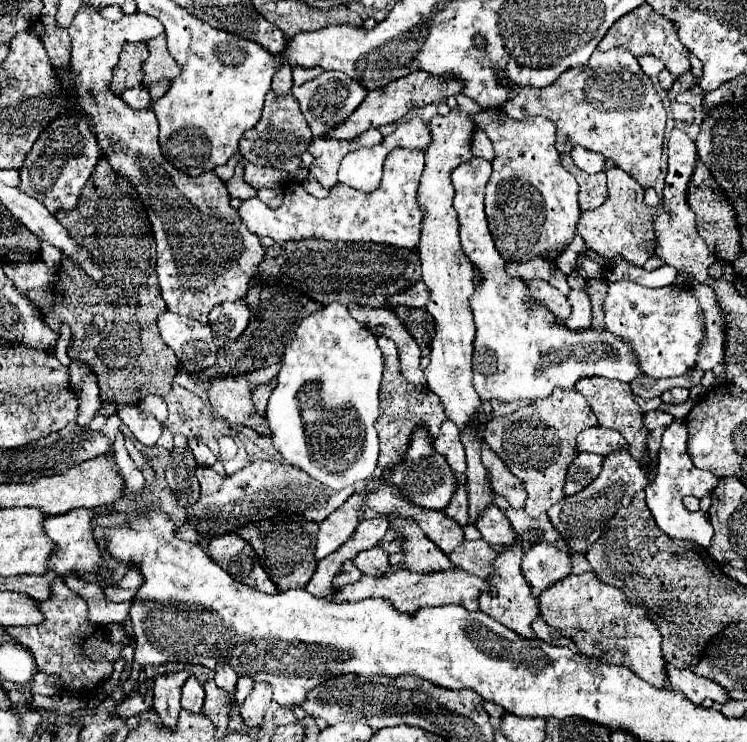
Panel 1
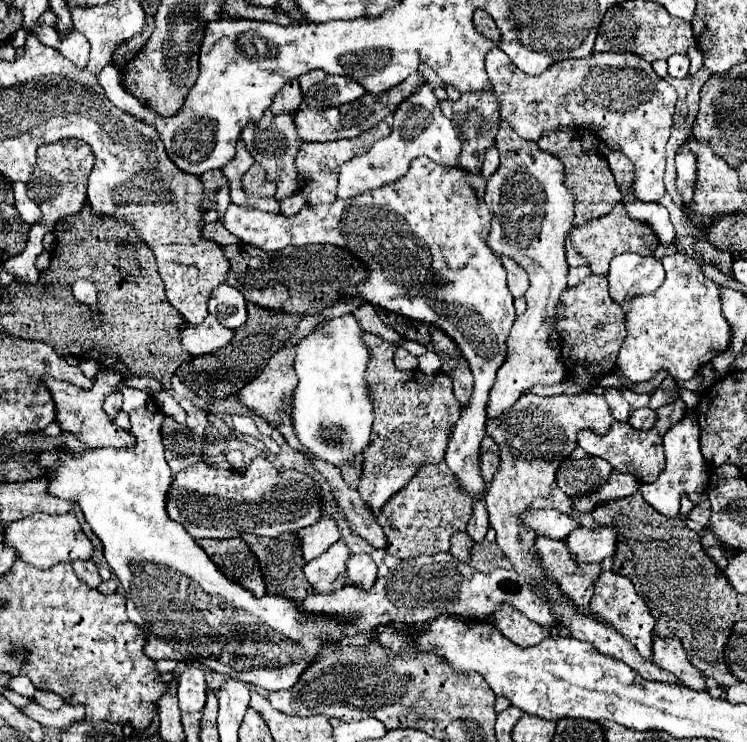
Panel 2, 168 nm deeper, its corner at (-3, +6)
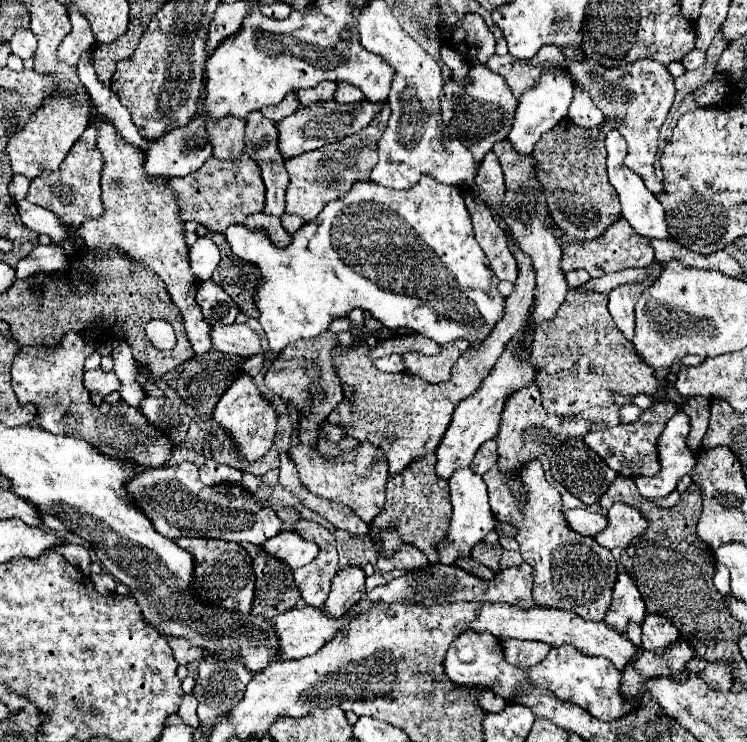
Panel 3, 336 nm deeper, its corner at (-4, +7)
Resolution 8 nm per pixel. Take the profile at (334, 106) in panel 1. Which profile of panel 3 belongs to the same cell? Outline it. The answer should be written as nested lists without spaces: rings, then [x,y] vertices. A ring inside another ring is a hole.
[[[339,82],[337,84],[337,92],[335,92],[335,102],[339,104],[353,104],[353,102],[361,102],[363,100],[363,92],[347,82]]]

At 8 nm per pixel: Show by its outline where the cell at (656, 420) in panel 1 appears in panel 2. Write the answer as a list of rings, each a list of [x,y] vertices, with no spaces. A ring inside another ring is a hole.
[[[644,407],[644,409],[634,409],[632,415],[630,415],[630,425],[634,429],[648,429],[652,427],[656,421],[656,411],[650,409],[650,407]]]

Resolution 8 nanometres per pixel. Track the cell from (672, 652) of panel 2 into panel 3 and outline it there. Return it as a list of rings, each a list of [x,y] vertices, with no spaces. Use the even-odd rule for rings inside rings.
[[[645,614],[645,620],[641,624],[643,628],[643,648],[653,652],[663,652],[669,644],[673,644],[679,638],[679,632],[669,620],[663,616]]]

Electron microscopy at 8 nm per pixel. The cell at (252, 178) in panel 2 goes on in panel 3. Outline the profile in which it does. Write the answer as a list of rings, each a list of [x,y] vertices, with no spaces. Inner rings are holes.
[[[247,154],[237,160],[217,160],[211,156],[197,172],[185,178],[173,178],[171,188],[175,188],[179,214],[183,222],[199,222],[211,232],[225,232],[229,224],[243,224],[253,212],[261,212],[265,206],[265,184],[257,164]]]

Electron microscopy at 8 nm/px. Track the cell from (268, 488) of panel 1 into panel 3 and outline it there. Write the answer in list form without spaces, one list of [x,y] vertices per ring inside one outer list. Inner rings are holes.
[[[191,462],[143,470],[133,480],[129,480],[129,492],[133,500],[137,500],[137,506],[141,506],[145,516],[153,520],[153,528],[157,528],[157,532],[161,532],[167,538],[191,536],[217,538],[237,544],[263,544],[265,540],[281,532],[279,516],[271,508],[253,502],[243,486],[205,486],[199,480],[197,466]]]

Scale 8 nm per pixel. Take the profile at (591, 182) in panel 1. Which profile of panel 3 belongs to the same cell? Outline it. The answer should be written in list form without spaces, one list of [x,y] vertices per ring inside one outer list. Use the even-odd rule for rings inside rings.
[[[567,118],[561,120],[557,128],[545,132],[535,146],[533,160],[537,180],[543,186],[545,206],[563,232],[573,230],[573,240],[595,240],[621,218],[619,198],[607,180],[605,166],[605,136],[611,130],[617,130],[617,120],[603,120],[597,128],[577,128],[577,124]]]

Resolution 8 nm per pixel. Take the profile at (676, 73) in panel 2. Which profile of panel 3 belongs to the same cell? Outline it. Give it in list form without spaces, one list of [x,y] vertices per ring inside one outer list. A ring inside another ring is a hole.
[[[695,48],[695,50],[691,50],[691,52],[683,58],[683,64],[685,64],[687,70],[695,70],[695,68],[699,68],[699,66],[705,62],[705,58],[707,58],[705,50]]]

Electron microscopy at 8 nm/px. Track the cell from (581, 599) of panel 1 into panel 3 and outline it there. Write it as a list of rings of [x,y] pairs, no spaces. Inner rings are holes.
[[[619,574],[613,590],[613,602],[607,610],[605,624],[617,632],[625,632],[627,622],[645,618],[645,602],[629,574]]]

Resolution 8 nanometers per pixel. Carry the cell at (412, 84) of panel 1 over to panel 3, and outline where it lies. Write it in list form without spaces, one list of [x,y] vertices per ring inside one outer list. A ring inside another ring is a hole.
[[[363,100],[363,102],[357,102],[357,104],[317,102],[317,104],[311,104],[311,106],[301,106],[297,112],[293,112],[285,120],[277,122],[277,130],[279,130],[277,146],[281,148],[285,158],[299,156],[303,152],[321,148],[321,146],[337,142],[337,140],[343,140],[345,136],[351,136],[351,134],[363,130],[379,114],[379,110],[381,110],[381,104],[373,104],[369,100]]]

